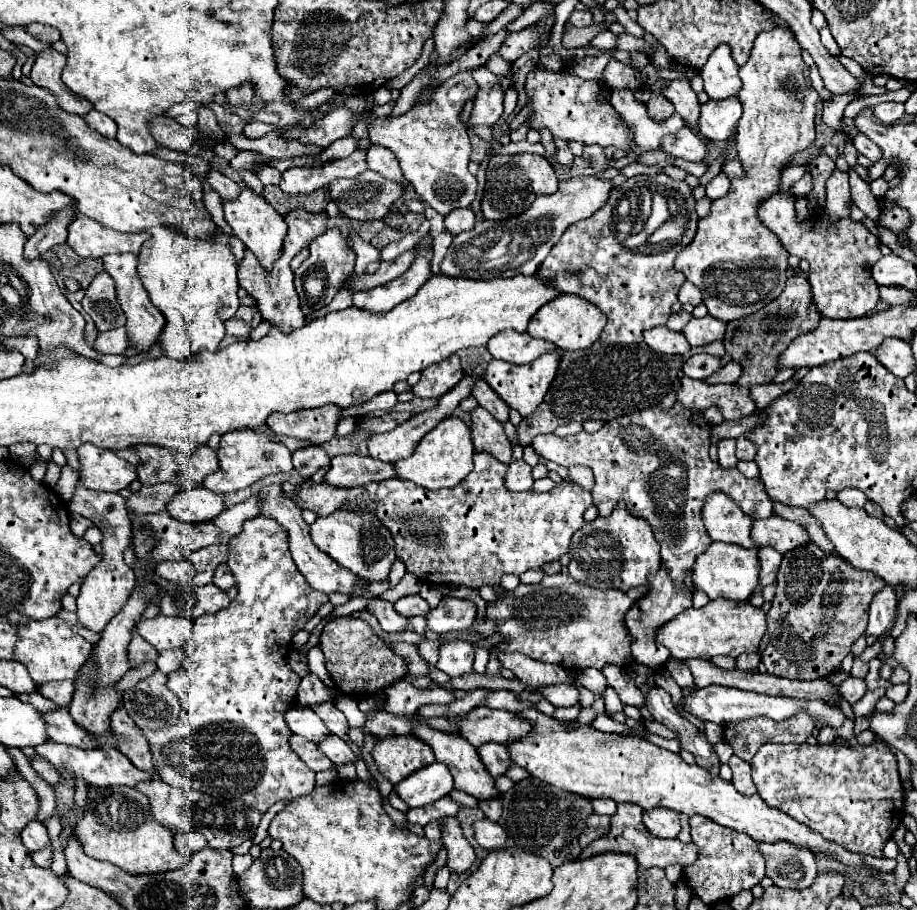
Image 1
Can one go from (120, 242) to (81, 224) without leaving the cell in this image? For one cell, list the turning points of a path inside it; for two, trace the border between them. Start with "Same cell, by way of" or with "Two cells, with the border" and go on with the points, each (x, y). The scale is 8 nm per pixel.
Same cell, by way of (101, 233)

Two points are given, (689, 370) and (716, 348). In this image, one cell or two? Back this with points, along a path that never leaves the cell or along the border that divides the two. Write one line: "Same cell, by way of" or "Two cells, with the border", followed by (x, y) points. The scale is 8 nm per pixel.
Two cells, with the border (690, 355), (695, 355), (698, 353), (707, 353), (708, 355), (713, 355), (714, 357), (720, 358)

